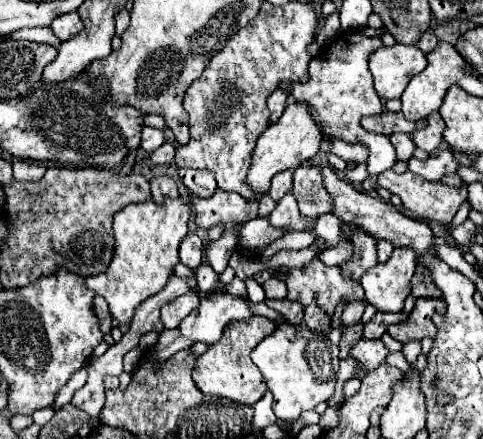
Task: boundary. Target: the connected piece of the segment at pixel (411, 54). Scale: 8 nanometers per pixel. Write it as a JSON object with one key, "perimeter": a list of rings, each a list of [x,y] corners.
{"perimeter":[[[394,43],[392,47],[380,47],[370,55],[370,73],[374,77],[374,87],[376,93],[382,99],[396,99],[402,95],[402,91],[406,89],[408,81],[418,75],[420,71],[424,71],[426,67],[426,55],[416,47],[416,45],[404,45],[404,43]]]}

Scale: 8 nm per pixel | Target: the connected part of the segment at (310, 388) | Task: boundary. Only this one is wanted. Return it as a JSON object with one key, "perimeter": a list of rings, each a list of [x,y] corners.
{"perimeter":[[[278,323],[278,329],[256,345],[252,351],[252,361],[264,375],[266,385],[274,395],[274,413],[278,419],[296,421],[304,411],[310,411],[318,403],[330,401],[334,397],[340,363],[338,347],[320,331]]]}

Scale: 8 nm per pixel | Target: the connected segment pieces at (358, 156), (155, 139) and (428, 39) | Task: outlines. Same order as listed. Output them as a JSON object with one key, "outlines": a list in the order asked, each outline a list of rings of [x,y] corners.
{"outlines":[[[[330,137],[330,151],[342,157],[346,163],[366,163],[368,149],[364,143],[348,143],[340,141],[338,137]]],[[[144,127],[142,129],[142,149],[148,153],[154,153],[158,147],[164,143],[164,133],[154,127]]],[[[432,31],[422,33],[422,37],[420,37],[420,41],[418,41],[418,47],[420,47],[424,53],[430,53],[436,45],[438,45],[438,37],[436,37]]]]}

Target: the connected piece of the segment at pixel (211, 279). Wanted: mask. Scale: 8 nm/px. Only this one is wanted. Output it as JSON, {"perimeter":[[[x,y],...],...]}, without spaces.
{"perimeter":[[[200,265],[196,279],[198,279],[198,291],[208,293],[212,289],[224,289],[224,285],[218,281],[218,273],[210,265]]]}

